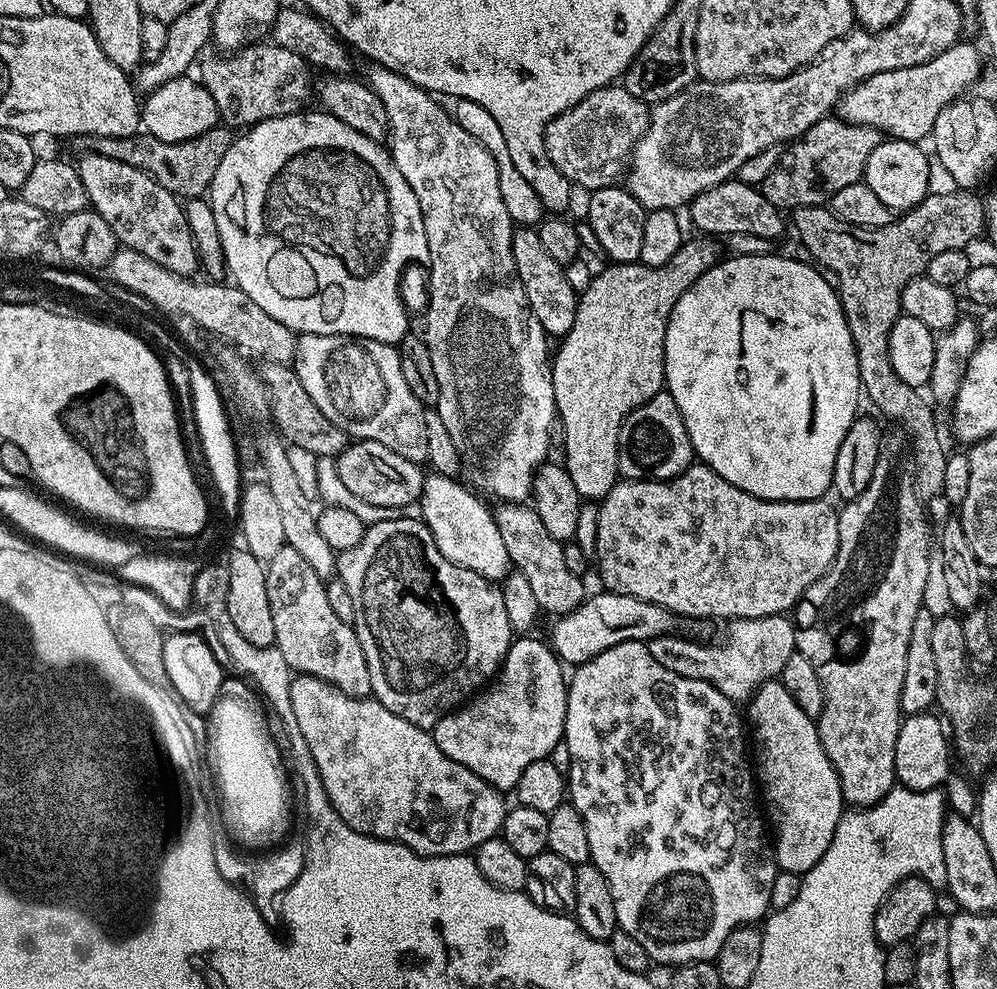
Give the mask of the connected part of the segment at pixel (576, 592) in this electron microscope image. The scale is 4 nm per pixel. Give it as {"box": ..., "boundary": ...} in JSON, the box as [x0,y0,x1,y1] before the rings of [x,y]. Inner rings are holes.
{"box":[494,502,586,618],"boundary":[[[504,502],[495,509],[494,515],[498,530],[502,530],[502,542],[506,542],[508,557],[512,560],[515,571],[526,574],[541,609],[545,613],[553,612],[553,617],[556,618],[575,610],[586,598],[585,581],[570,574],[566,567],[564,544],[550,536],[534,507],[524,502]]]}

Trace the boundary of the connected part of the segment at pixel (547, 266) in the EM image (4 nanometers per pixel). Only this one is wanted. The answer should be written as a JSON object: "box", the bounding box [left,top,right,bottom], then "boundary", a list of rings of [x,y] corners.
{"box":[512,227,578,338],"boundary":[[[517,227],[512,233],[512,253],[518,278],[522,282],[522,290],[528,299],[534,318],[542,326],[542,330],[552,338],[563,338],[570,326],[574,326],[574,314],[578,293],[567,281],[565,265],[554,262],[554,258],[542,247],[542,238],[538,238],[535,227]]]}

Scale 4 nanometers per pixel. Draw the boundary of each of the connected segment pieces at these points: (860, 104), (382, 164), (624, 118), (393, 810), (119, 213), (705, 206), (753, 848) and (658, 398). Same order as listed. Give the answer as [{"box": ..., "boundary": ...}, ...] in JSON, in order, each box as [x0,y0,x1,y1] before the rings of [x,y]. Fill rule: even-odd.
[{"box":[834,43,981,142],"boundary":[[[964,43],[953,44],[925,64],[906,66],[906,70],[886,70],[886,74],[874,74],[858,82],[841,96],[834,109],[835,115],[848,124],[877,128],[893,140],[920,142],[923,136],[931,137],[938,114],[947,104],[961,99],[981,74],[979,50]]]},{"box":[210,110,430,345],"boundary":[[[297,110],[291,112],[288,116],[275,116],[269,120],[264,120],[260,124],[254,124],[243,134],[237,135],[233,139],[230,150],[226,150],[226,158],[222,158],[222,162],[218,166],[218,174],[214,174],[214,182],[210,189],[210,203],[214,210],[214,218],[218,222],[218,238],[220,245],[224,251],[224,266],[227,275],[234,281],[236,287],[242,289],[246,294],[250,294],[250,302],[255,302],[257,306],[262,306],[262,310],[266,310],[266,314],[270,314],[270,318],[278,318],[278,322],[282,322],[282,326],[286,326],[291,332],[297,334],[334,334],[335,336],[354,336],[361,340],[373,340],[374,342],[386,342],[387,344],[399,345],[405,336],[409,335],[408,328],[408,312],[404,309],[404,300],[400,297],[400,271],[407,264],[428,264],[430,258],[430,250],[426,242],[426,230],[424,229],[424,219],[422,218],[422,210],[418,206],[418,198],[414,198],[414,190],[410,190],[410,186],[406,182],[406,178],[402,178],[402,174],[396,169],[396,163],[392,161],[391,155],[387,151],[384,152],[379,143],[370,138],[366,138],[362,134],[358,134],[358,130],[350,130],[350,126],[346,126],[346,122],[342,122],[338,118],[334,118],[328,112],[323,110],[315,110],[316,112],[304,112],[308,110]],[[356,264],[380,264],[380,268],[356,268]]]},{"box":[544,86,649,190],"boundary":[[[623,86],[599,88],[586,94],[586,98],[582,98],[582,102],[578,102],[570,110],[555,116],[546,126],[544,131],[546,154],[550,158],[550,162],[554,162],[556,169],[573,185],[581,184],[582,187],[588,188],[587,190],[610,188],[619,181],[616,180],[619,176],[621,179],[625,175],[632,150],[642,138],[649,123],[649,105],[634,98],[634,94],[630,94],[630,90],[626,90]]]},{"box":[290,674,506,856],"boundary":[[[296,674],[293,675],[292,685],[290,686],[290,706],[294,706],[294,718],[297,719],[298,726],[302,729],[302,738],[306,738],[306,746],[310,750],[310,754],[314,754],[314,762],[318,766],[318,776],[322,778],[324,796],[330,798],[334,810],[338,810],[340,820],[346,822],[348,828],[378,838],[382,842],[393,840],[395,844],[405,844],[411,852],[417,852],[419,856],[468,854],[482,842],[493,839],[503,829],[506,803],[504,804],[505,797],[499,790],[489,786],[482,778],[478,778],[478,774],[466,770],[466,766],[462,766],[446,754],[442,754],[442,750],[438,750],[438,746],[432,741],[431,731],[406,722],[406,718],[398,718],[398,714],[386,710],[386,706],[382,706],[374,698],[351,696],[342,690],[338,690],[332,684],[327,684],[325,680]]]},{"box":[78,154,197,276],"boundary":[[[84,154],[79,157],[78,167],[89,205],[99,216],[106,218],[106,226],[114,230],[123,247],[146,254],[150,262],[158,262],[158,266],[166,266],[166,270],[179,276],[197,275],[196,243],[177,197],[158,186],[154,178],[142,174],[142,170],[134,170],[134,166],[126,166],[126,162],[114,162],[114,158]]]},{"box":[686,178,786,241],"boundary":[[[735,178],[723,180],[720,184],[710,186],[693,196],[691,204],[687,205],[686,213],[697,228],[697,233],[708,238],[725,238],[732,234],[752,234],[759,238],[775,241],[776,236],[784,232],[786,220],[781,209],[775,208],[759,187],[744,184]]]},{"box":[563,640,778,966],"boundary":[[[642,640],[610,646],[610,650],[590,658],[573,672],[576,673],[573,676],[571,673],[568,680],[568,705],[563,738],[570,748],[566,792],[578,814],[582,814],[582,822],[586,822],[586,838],[590,841],[592,855],[590,862],[598,866],[598,870],[606,874],[606,882],[610,882],[610,894],[614,894],[614,910],[619,931],[630,934],[630,938],[638,938],[649,961],[655,963],[657,960],[660,964],[675,966],[695,960],[715,961],[718,950],[722,950],[722,942],[726,942],[726,934],[736,928],[755,925],[769,915],[770,890],[773,889],[778,871],[774,848],[766,831],[765,817],[761,809],[760,812],[756,809],[758,784],[754,779],[749,749],[748,752],[744,749],[746,728],[742,723],[741,713],[739,716],[736,713],[737,705],[730,698],[726,698],[726,694],[714,690],[714,686],[694,678],[682,678],[682,674],[666,670],[666,666],[661,666],[656,661],[654,654],[650,654],[647,643]]]},{"box":[618,390,693,480],"boundary":[[[667,390],[654,394],[650,402],[638,406],[638,410],[622,422],[622,430],[618,434],[618,466],[623,479],[669,480],[685,472],[693,463],[692,443],[682,422],[678,402],[674,402]]]}]

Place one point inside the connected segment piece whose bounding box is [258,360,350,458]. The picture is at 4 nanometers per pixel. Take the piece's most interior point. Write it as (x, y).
(298, 420)

